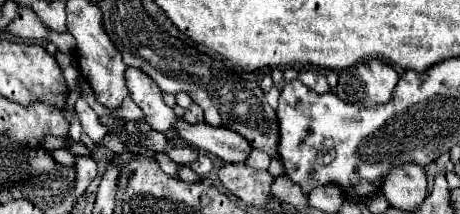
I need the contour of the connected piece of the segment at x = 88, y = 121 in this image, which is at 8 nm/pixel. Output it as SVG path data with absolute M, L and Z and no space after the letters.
M78 100L74 108L76 108L76 112L78 112L78 118L80 118L80 122L82 122L84 132L86 132L94 142L100 142L106 134L110 134L110 128L100 122L100 118L98 118L98 116L94 114L94 110L86 104L86 100Z

